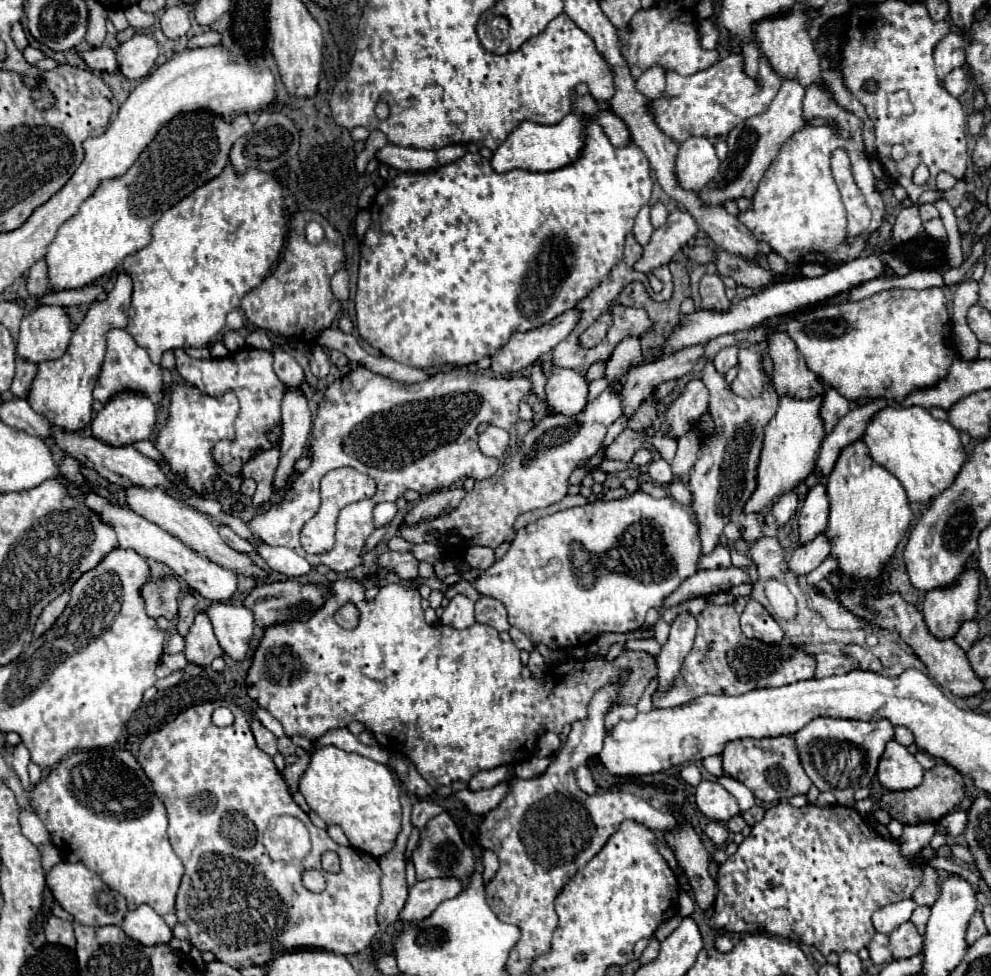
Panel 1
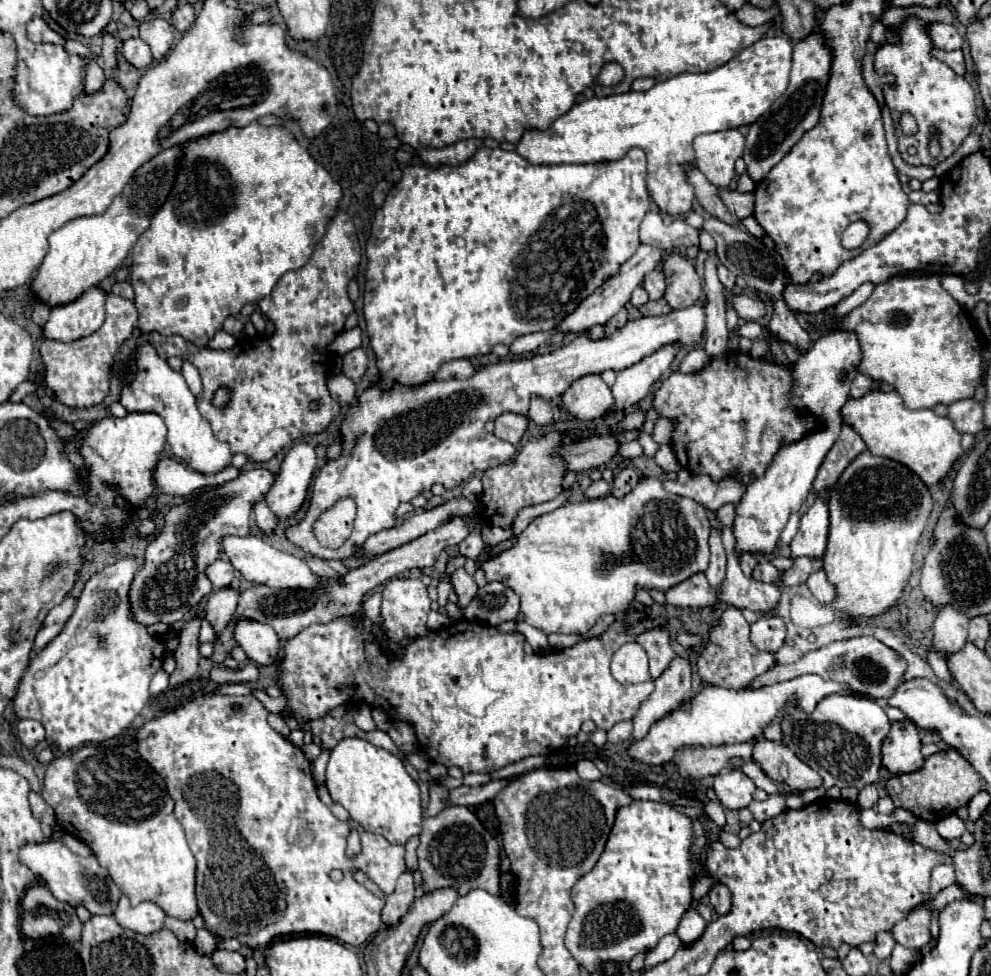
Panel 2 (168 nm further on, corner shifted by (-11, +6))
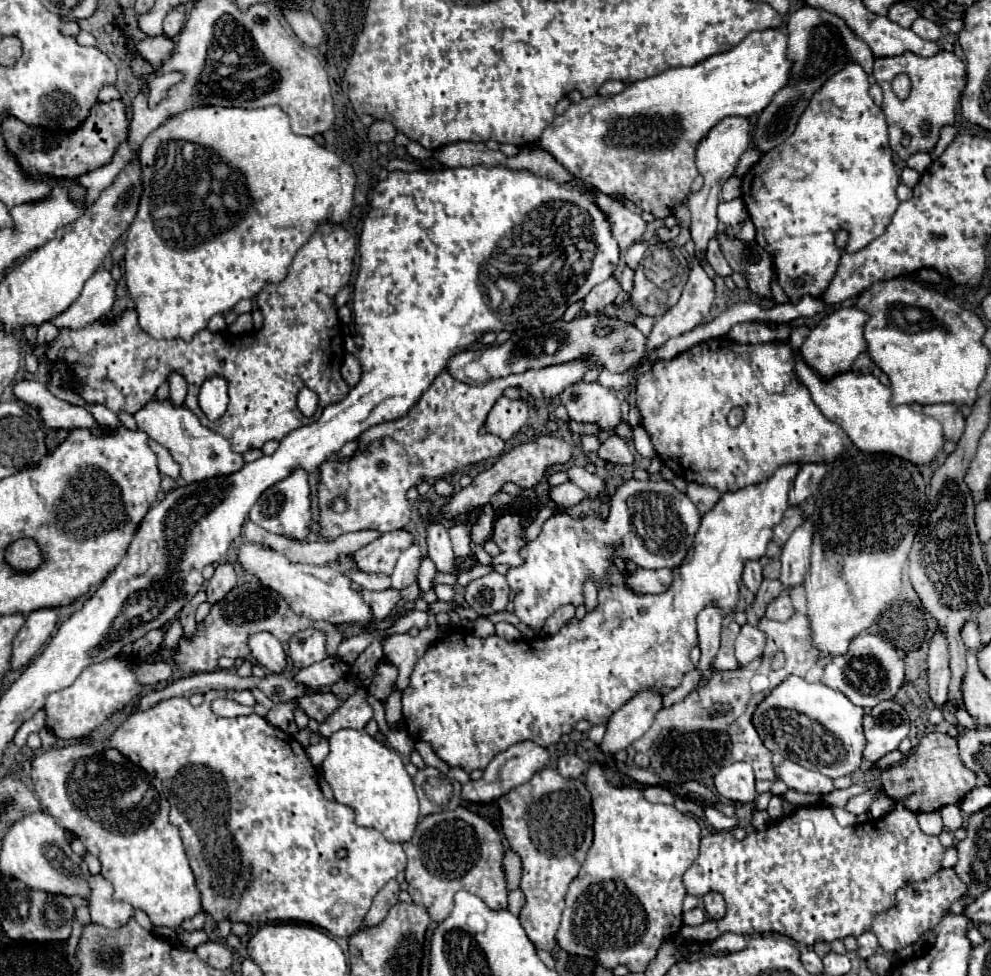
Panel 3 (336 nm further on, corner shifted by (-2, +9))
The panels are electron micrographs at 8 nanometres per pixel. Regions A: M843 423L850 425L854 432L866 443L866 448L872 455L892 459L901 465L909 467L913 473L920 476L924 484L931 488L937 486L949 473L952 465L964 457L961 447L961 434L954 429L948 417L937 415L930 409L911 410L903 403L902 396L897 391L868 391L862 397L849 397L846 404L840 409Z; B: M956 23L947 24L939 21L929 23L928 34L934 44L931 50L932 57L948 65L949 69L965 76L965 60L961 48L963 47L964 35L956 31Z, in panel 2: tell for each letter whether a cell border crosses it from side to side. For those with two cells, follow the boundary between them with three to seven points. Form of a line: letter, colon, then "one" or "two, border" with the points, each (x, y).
A: one
B: two, border (934, 47), (945, 50), (960, 50)

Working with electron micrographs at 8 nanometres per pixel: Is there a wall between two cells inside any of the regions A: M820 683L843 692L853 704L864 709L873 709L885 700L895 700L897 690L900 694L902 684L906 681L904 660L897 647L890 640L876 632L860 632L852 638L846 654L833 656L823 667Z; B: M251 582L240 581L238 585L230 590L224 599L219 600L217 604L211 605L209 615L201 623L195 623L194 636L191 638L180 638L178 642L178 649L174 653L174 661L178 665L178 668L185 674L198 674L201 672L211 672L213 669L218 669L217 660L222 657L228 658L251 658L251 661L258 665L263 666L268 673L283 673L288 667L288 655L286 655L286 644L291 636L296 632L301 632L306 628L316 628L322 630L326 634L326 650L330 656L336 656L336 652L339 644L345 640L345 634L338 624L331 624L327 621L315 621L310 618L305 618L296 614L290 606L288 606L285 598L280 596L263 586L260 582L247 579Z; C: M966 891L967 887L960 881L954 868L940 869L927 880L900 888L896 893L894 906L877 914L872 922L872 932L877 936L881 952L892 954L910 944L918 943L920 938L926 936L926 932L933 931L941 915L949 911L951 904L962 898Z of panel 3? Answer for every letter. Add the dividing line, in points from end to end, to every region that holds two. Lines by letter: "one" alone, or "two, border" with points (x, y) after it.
A: one
B: two, border (285, 644), (269, 631), (256, 631), (246, 641), (250, 657)
C: one

